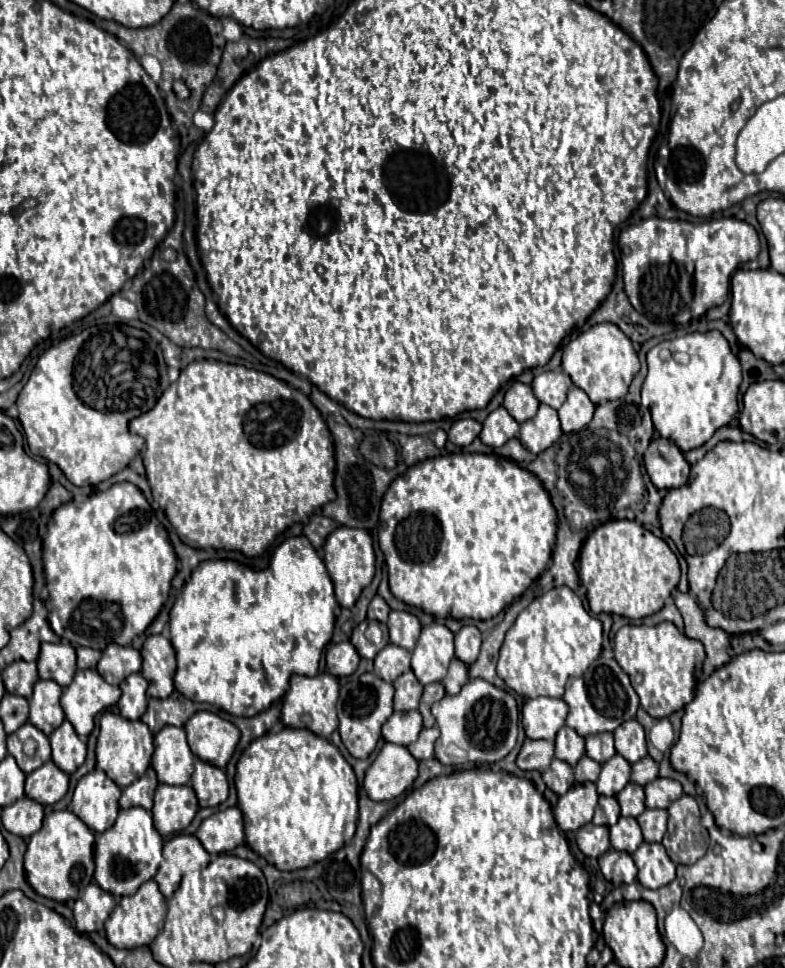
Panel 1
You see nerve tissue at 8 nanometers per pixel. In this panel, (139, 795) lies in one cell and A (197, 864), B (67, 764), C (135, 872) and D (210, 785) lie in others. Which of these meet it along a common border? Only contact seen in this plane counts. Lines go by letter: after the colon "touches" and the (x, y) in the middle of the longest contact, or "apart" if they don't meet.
A: apart
B: apart
C: touches (136, 806)
D: apart

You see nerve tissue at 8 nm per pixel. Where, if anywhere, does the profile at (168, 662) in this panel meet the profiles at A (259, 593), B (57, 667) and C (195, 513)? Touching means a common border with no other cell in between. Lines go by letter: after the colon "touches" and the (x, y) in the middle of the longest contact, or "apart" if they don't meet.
A: touches (175, 660)
B: apart
C: apart

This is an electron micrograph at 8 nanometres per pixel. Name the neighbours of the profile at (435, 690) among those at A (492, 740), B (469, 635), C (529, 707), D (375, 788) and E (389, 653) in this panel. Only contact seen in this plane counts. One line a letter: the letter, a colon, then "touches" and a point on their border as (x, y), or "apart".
A: touches (432, 712)
B: apart
C: apart
D: apart
E: apart

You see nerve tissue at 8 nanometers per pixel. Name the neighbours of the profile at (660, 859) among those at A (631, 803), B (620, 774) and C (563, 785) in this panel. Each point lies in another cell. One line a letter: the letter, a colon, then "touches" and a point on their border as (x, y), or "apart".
A: apart
B: apart
C: apart

